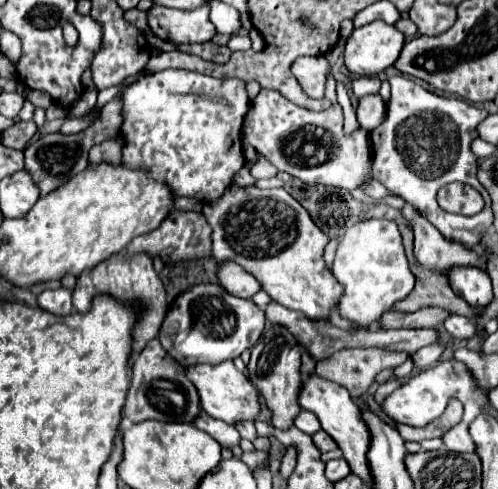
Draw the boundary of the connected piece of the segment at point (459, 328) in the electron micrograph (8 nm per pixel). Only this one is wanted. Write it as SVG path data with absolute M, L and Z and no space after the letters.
M448 315L444 319L444 327L456 339L470 339L470 337L478 335L478 325L466 317L460 317L460 315Z

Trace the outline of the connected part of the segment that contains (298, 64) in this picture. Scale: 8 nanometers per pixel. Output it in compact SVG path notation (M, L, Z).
M300 57L292 65L292 73L300 83L304 81L302 89L310 97L324 97L330 73L330 63L326 57Z

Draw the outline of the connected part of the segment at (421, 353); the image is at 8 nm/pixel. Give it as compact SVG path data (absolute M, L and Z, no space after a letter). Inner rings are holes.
M436 341L432 345L426 345L422 349L418 349L412 359L414 359L414 365L416 369L428 369L432 365L436 365L440 361L440 355L444 353L444 341Z

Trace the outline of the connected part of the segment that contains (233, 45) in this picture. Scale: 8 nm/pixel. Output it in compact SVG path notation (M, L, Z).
M232 35L227 46L232 52L244 51L251 48L252 42L248 35Z

